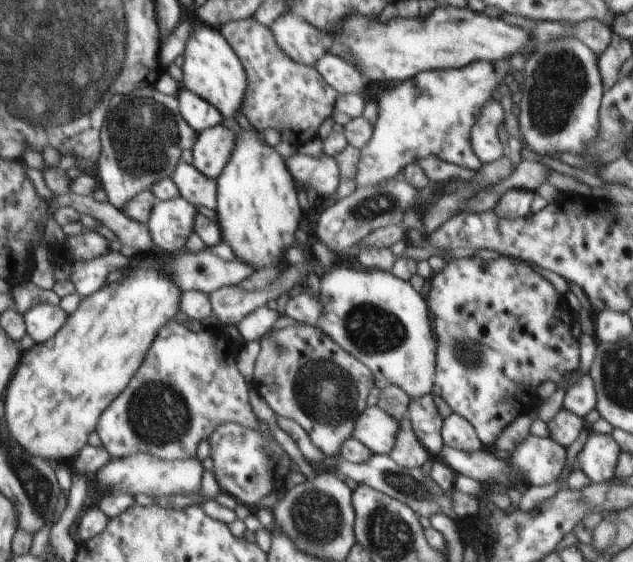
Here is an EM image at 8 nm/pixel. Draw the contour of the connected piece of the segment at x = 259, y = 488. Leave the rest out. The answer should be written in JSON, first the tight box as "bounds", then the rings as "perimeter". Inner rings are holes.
{"bounds":[208,422,283,506],"perimeter":[[[228,422],[217,427],[210,434],[208,441],[210,457],[214,460],[215,478],[221,490],[225,490],[242,504],[253,506],[275,489],[276,461],[271,456],[281,456],[283,450],[270,433]]]}

